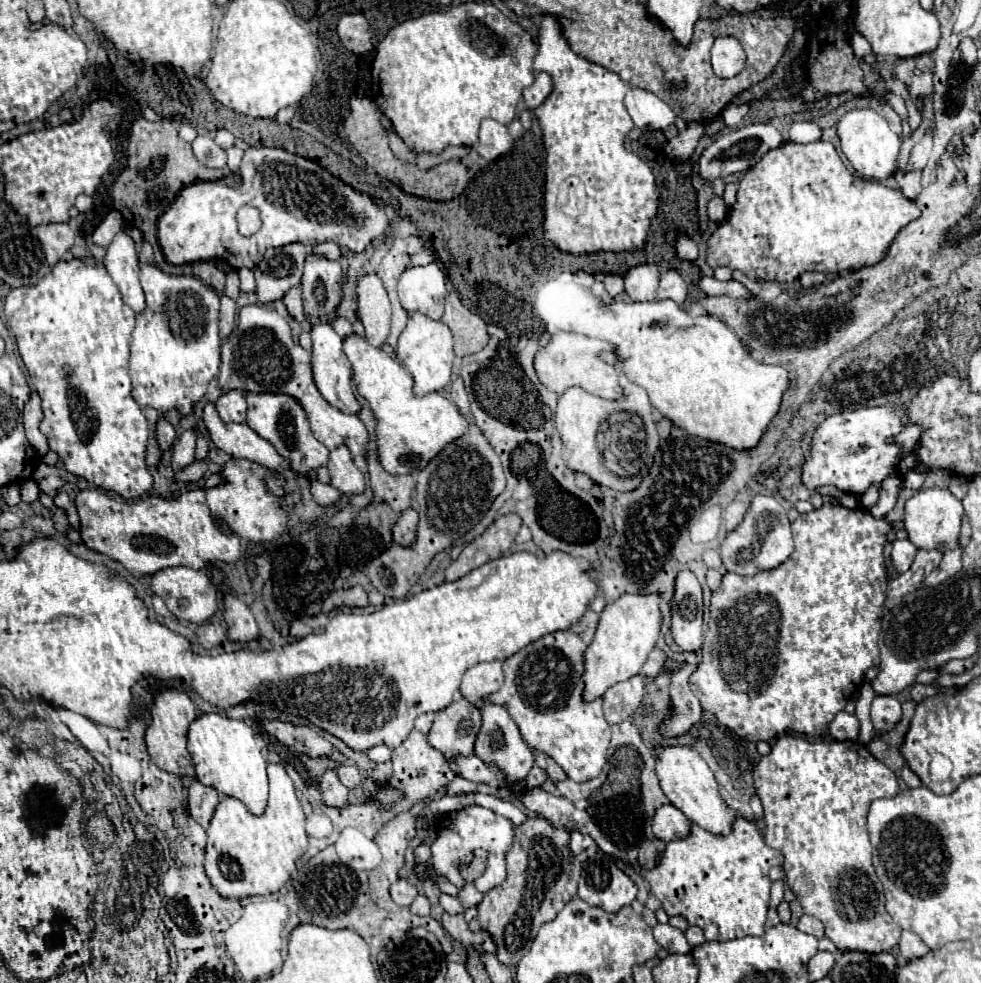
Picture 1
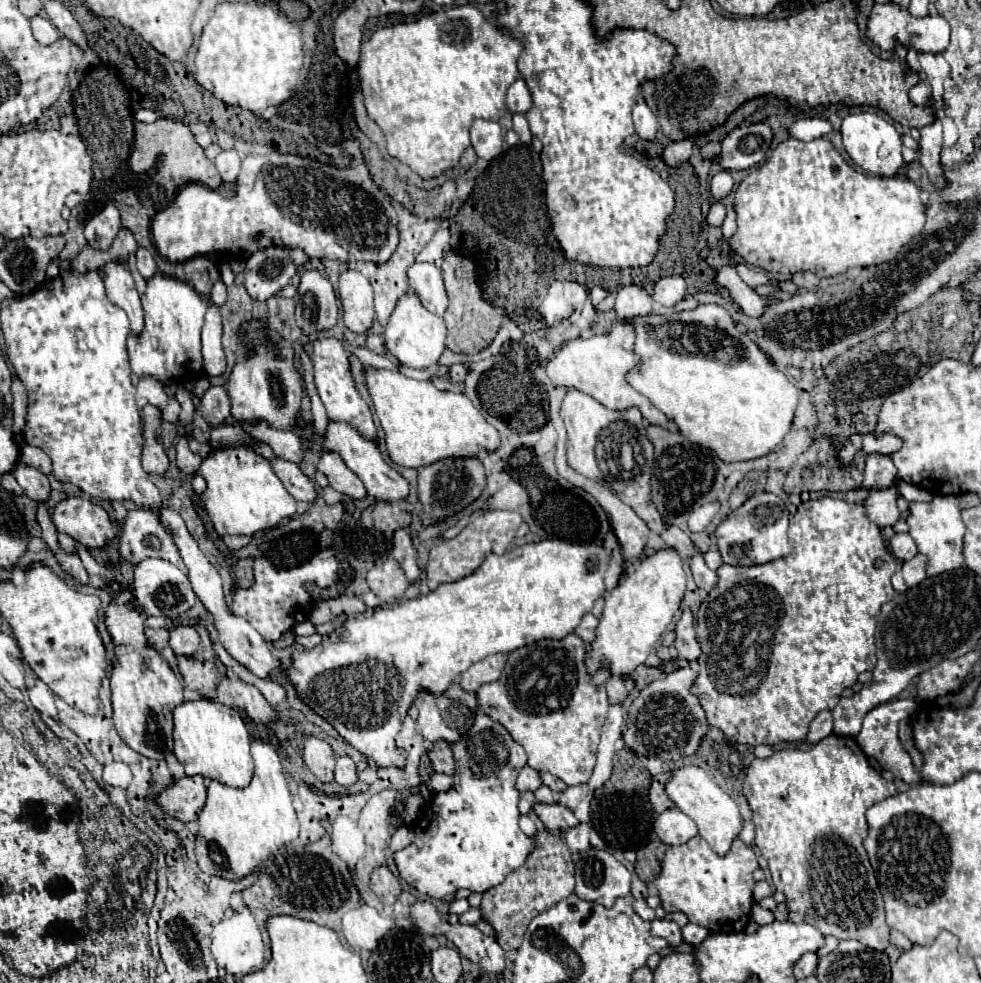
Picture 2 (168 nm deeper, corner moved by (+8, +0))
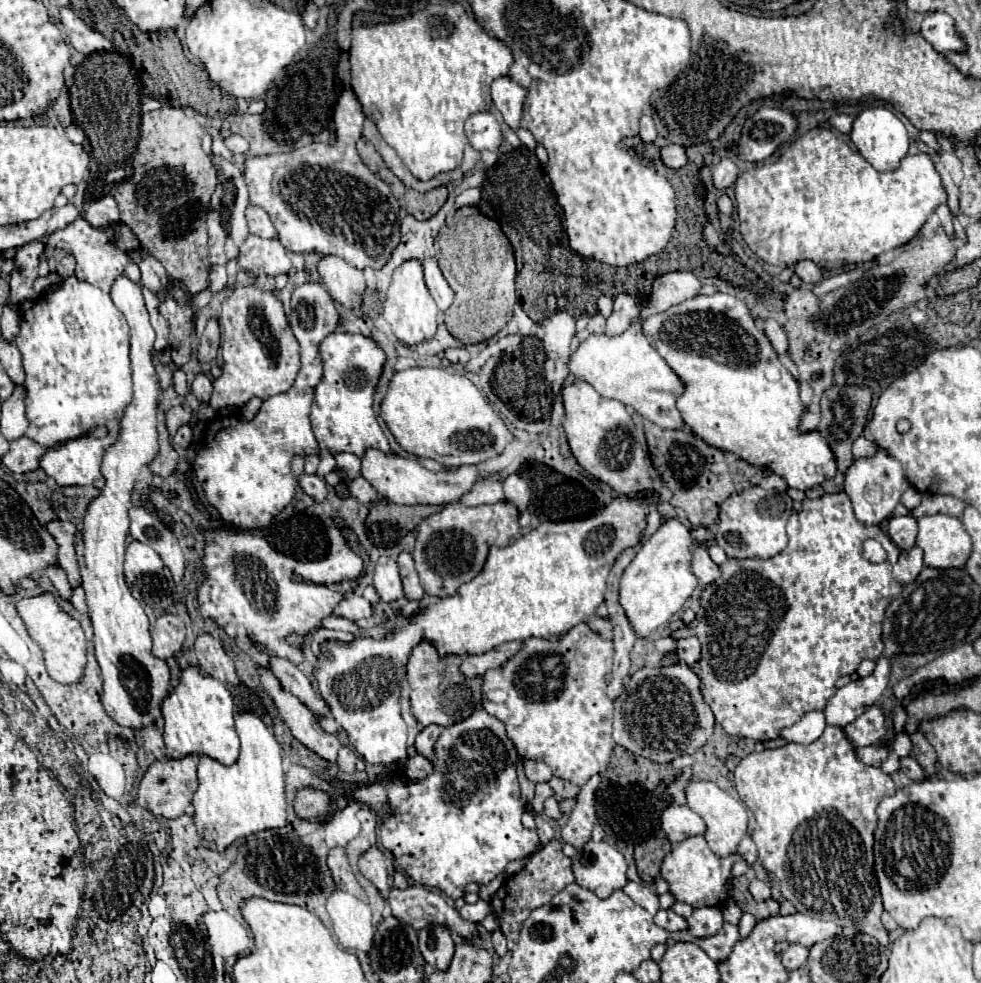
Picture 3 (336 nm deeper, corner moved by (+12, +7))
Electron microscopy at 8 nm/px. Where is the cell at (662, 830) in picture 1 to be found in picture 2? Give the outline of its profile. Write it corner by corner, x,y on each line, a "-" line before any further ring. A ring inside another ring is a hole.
666,809
654,821
654,833
666,845
682,845
698,835
696,823
680,809

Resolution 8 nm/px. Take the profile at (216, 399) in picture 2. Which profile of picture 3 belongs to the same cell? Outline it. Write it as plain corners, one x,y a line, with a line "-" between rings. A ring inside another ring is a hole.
196,374
190,392
200,400
200,402
208,402
212,396
212,380
206,374

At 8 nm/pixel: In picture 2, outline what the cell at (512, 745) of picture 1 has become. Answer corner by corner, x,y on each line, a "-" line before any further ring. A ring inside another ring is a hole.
482,711
476,715
472,729
450,747
456,759
452,789
446,793
436,793
432,797
432,801
426,805
426,811
420,815
420,821
416,825
414,843
394,853
400,879
404,879
418,893
424,893
434,899
444,899
444,901
452,901
458,889
484,893
490,887
500,885
512,871
524,865
526,855
536,845
534,839
524,835
518,827
520,811
518,811
518,791
514,783
528,759
524,747
518,745
498,721
494,721

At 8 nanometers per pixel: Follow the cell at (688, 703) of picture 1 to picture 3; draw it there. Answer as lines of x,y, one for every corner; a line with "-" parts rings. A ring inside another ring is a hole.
686,664
634,672
614,708
614,742
654,762
694,754
714,732
714,714
700,694
700,678

